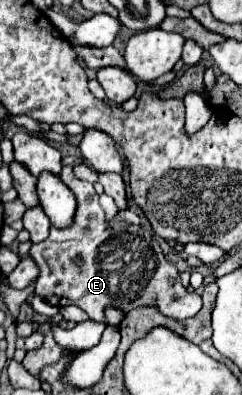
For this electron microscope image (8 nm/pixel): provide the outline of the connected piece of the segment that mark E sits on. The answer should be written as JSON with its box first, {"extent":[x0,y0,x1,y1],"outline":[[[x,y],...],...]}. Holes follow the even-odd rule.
{"extent":[30,166,202,322],"outline":[[[72,166],[62,168],[60,180],[76,196],[78,208],[68,228],[52,226],[50,236],[30,248],[30,256],[40,268],[36,280],[38,296],[58,308],[74,304],[98,322],[104,320],[106,306],[116,306],[124,312],[138,306],[156,306],[162,314],[176,320],[190,318],[202,308],[200,294],[188,292],[182,286],[180,272],[164,258],[148,228],[134,224],[118,226],[116,218],[106,224],[94,186],[76,178]],[[74,258],[80,258],[80,262],[74,262]]]}

